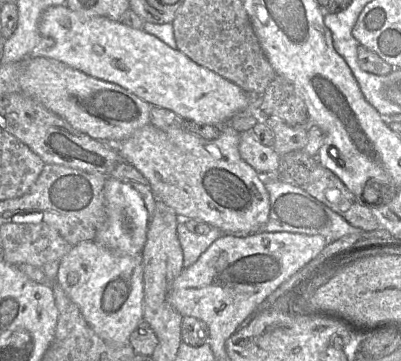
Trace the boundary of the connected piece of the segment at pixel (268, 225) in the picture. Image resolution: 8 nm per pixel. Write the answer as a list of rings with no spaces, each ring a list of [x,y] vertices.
[[[278,174],[260,175],[260,179],[268,192],[270,201],[269,218],[261,227],[261,231],[320,235],[327,242],[332,242],[354,233],[363,232],[363,230],[349,224],[342,216],[309,195],[302,188],[292,183],[283,182],[278,177]]]

